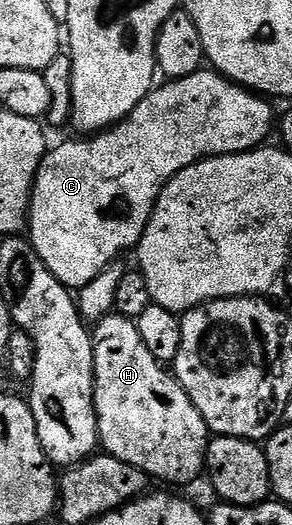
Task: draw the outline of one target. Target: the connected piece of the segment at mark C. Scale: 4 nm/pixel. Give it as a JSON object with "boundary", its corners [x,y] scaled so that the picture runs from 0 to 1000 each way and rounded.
{"boundary":[[[685,135],[575,152],[521,168],[425,230],[346,253],[284,257],[178,282],[120,328],[99,400],[99,451],[110,461],[188,459],[192,528],[247,554],[288,550],[366,507],[411,495],[418,474],[459,476],[527,406],[555,360],[586,337],[699,301],[849,291],[890,282],[928,253],[942,215],[911,183],[863,177],[747,135]]]}

